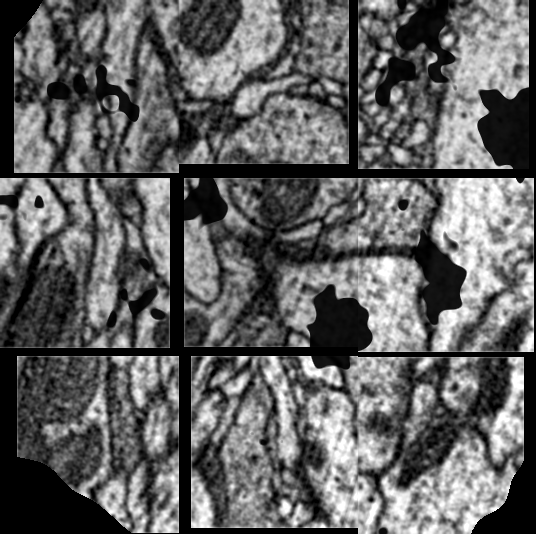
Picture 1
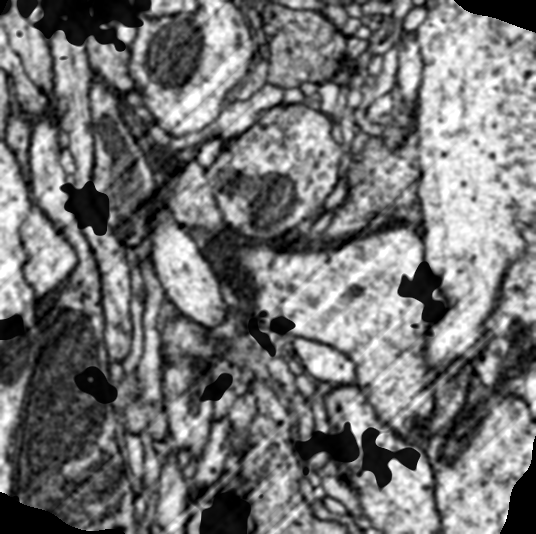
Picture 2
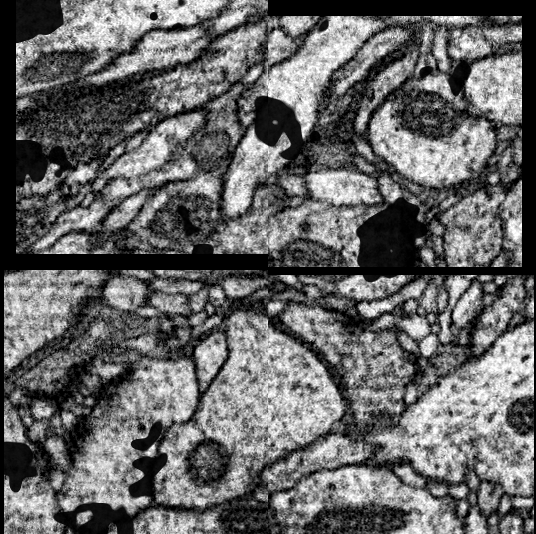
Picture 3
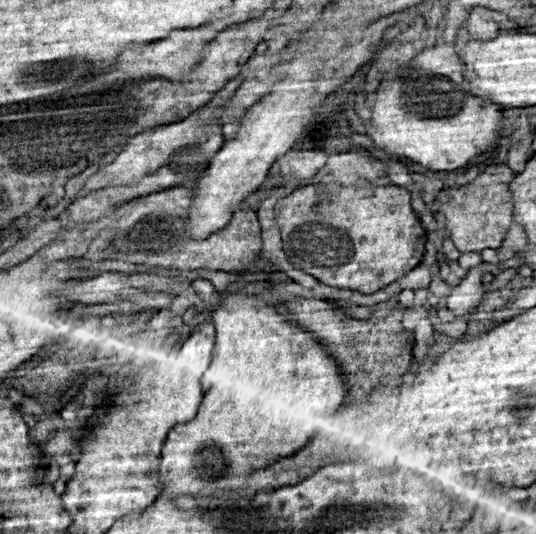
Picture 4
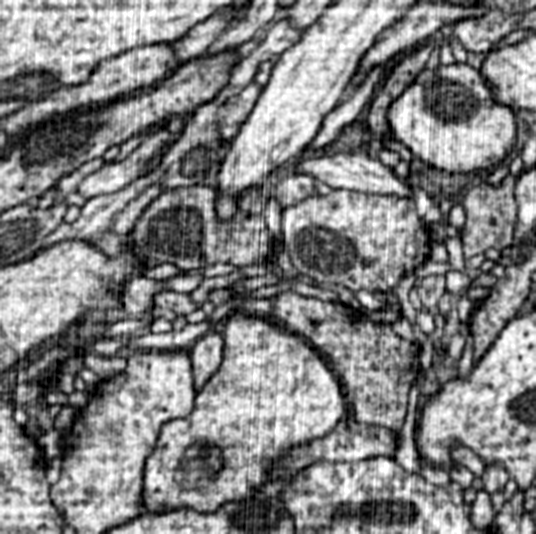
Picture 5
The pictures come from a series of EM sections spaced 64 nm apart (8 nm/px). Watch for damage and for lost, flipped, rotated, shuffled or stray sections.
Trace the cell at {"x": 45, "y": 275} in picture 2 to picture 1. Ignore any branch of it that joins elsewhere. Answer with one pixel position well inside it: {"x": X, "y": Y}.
{"x": 41, "y": 213}

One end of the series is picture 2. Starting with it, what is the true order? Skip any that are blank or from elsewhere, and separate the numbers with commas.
2, 1, 4, 3, 5

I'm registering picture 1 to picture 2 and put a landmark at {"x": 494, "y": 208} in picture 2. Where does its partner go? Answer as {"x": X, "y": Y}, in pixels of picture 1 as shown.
{"x": 498, "y": 244}

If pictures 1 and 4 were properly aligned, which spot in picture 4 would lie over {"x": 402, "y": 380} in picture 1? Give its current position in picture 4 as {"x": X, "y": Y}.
{"x": 261, "y": 454}

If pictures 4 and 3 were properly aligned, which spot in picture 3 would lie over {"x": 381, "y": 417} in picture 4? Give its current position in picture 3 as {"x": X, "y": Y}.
{"x": 385, "y": 427}

